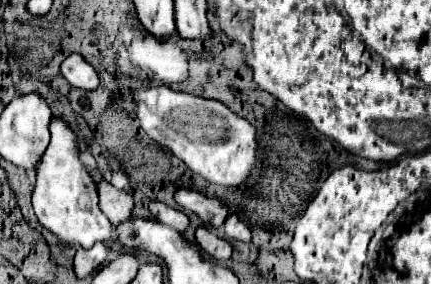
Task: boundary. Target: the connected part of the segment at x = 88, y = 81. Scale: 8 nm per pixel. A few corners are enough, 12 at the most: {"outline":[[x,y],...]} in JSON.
{"outline":[[77,53],[61,63],[61,75],[75,89],[95,91],[97,71]]}

